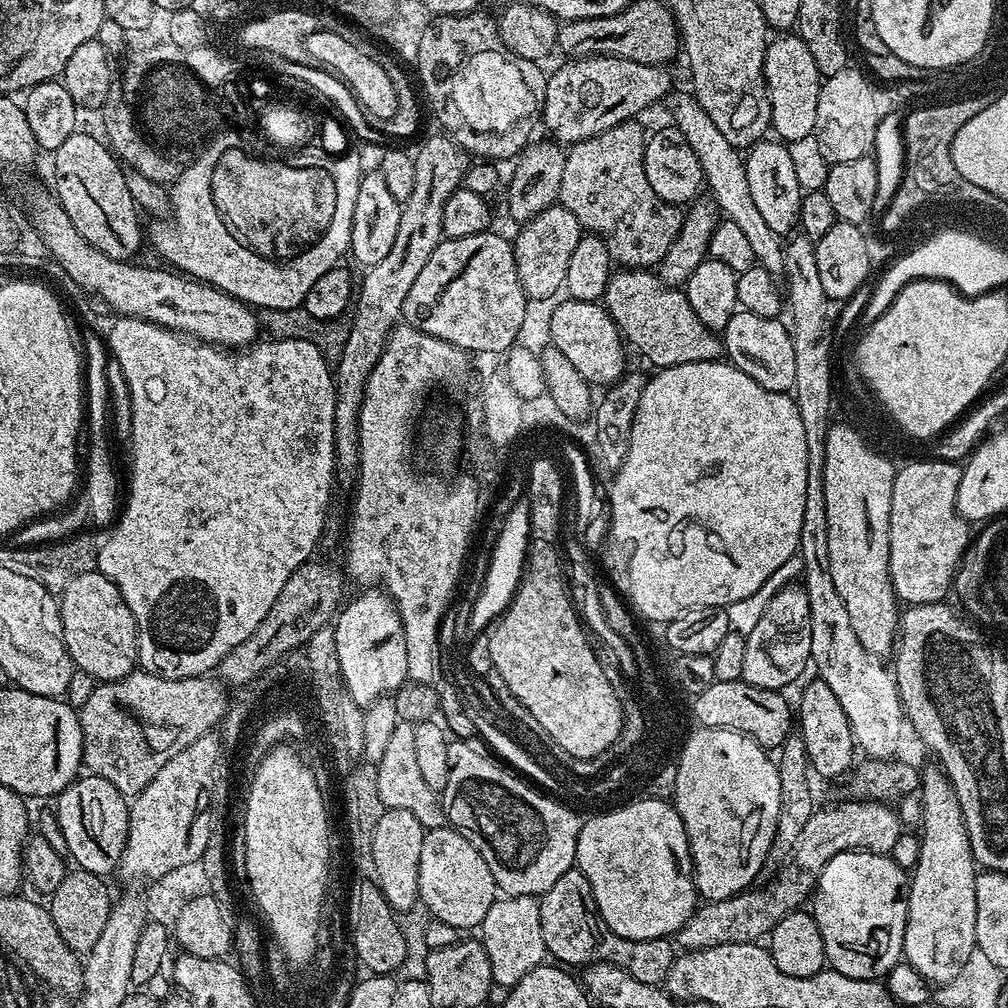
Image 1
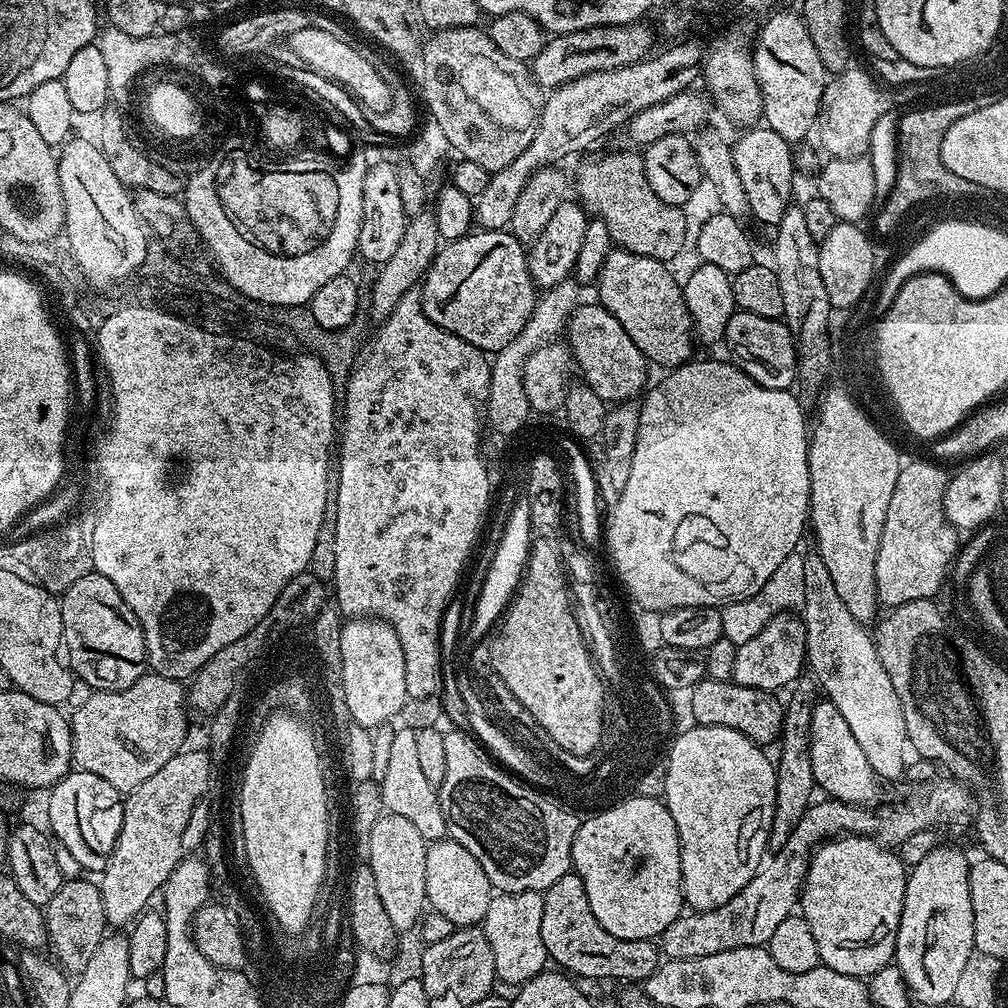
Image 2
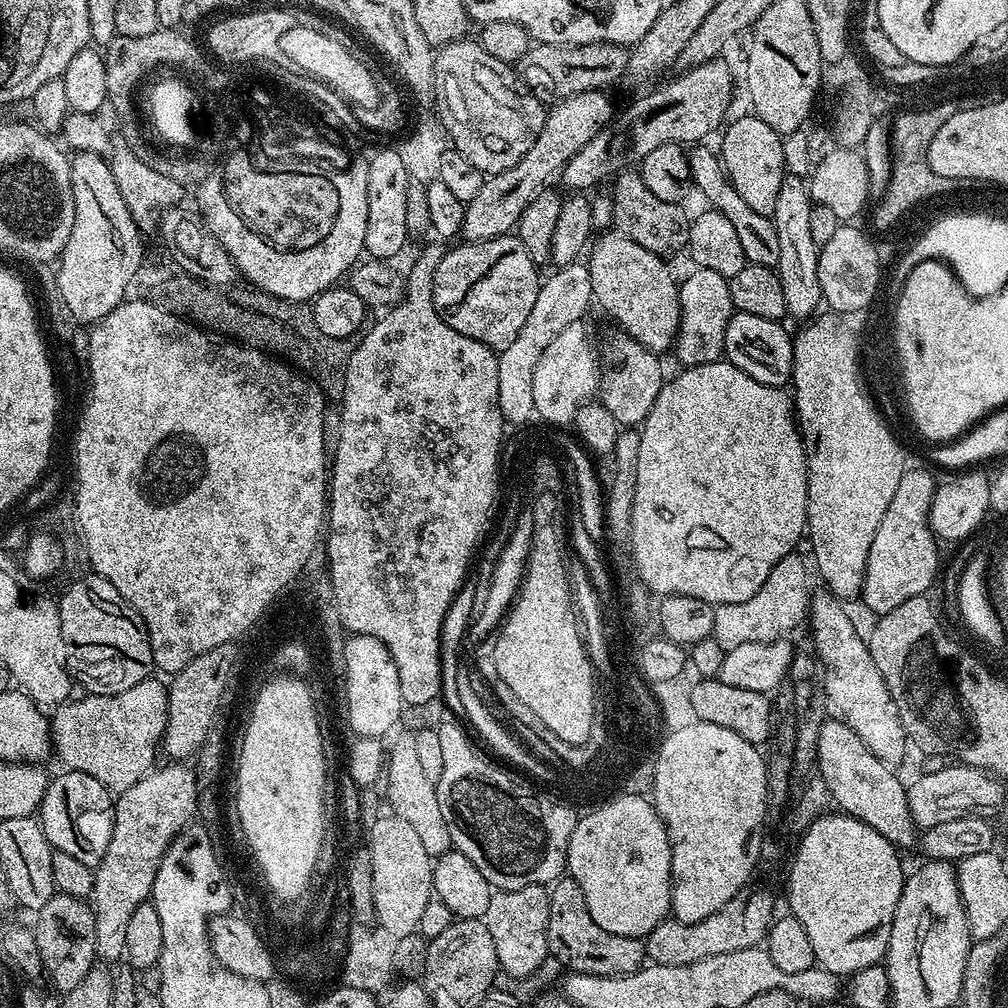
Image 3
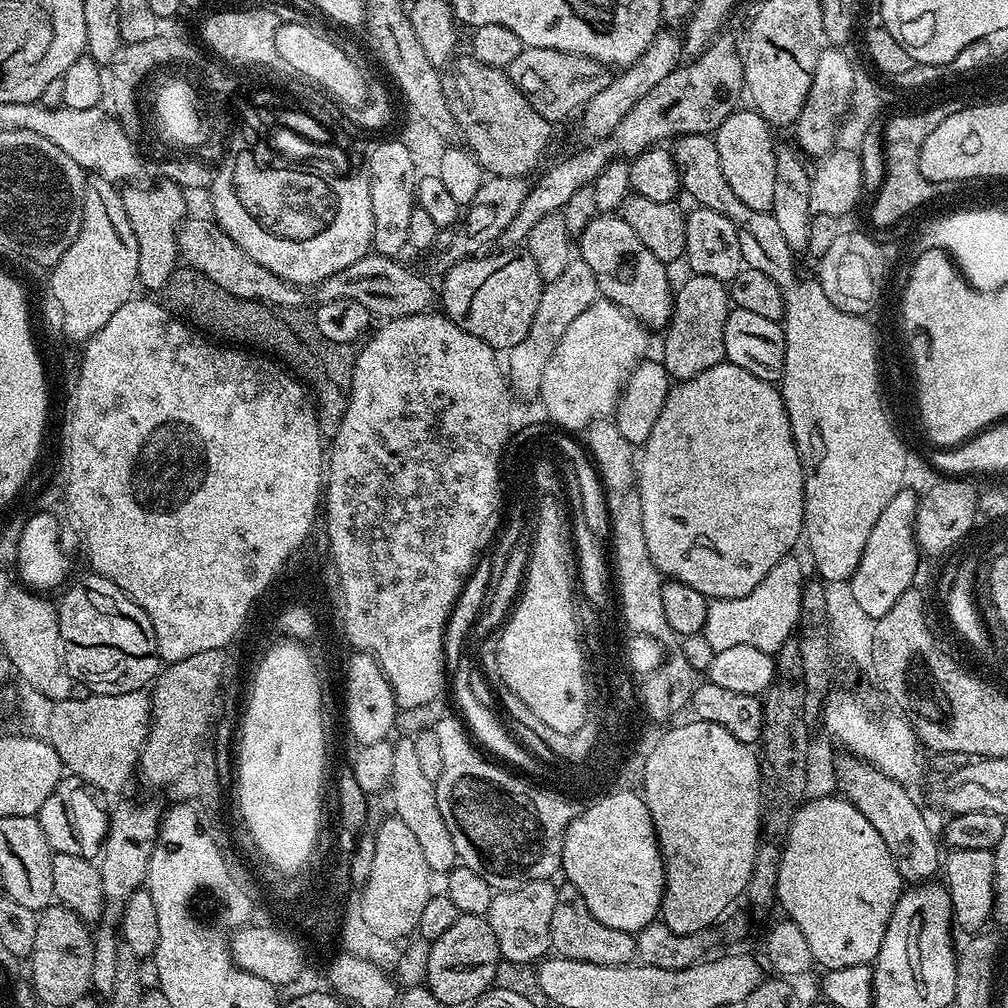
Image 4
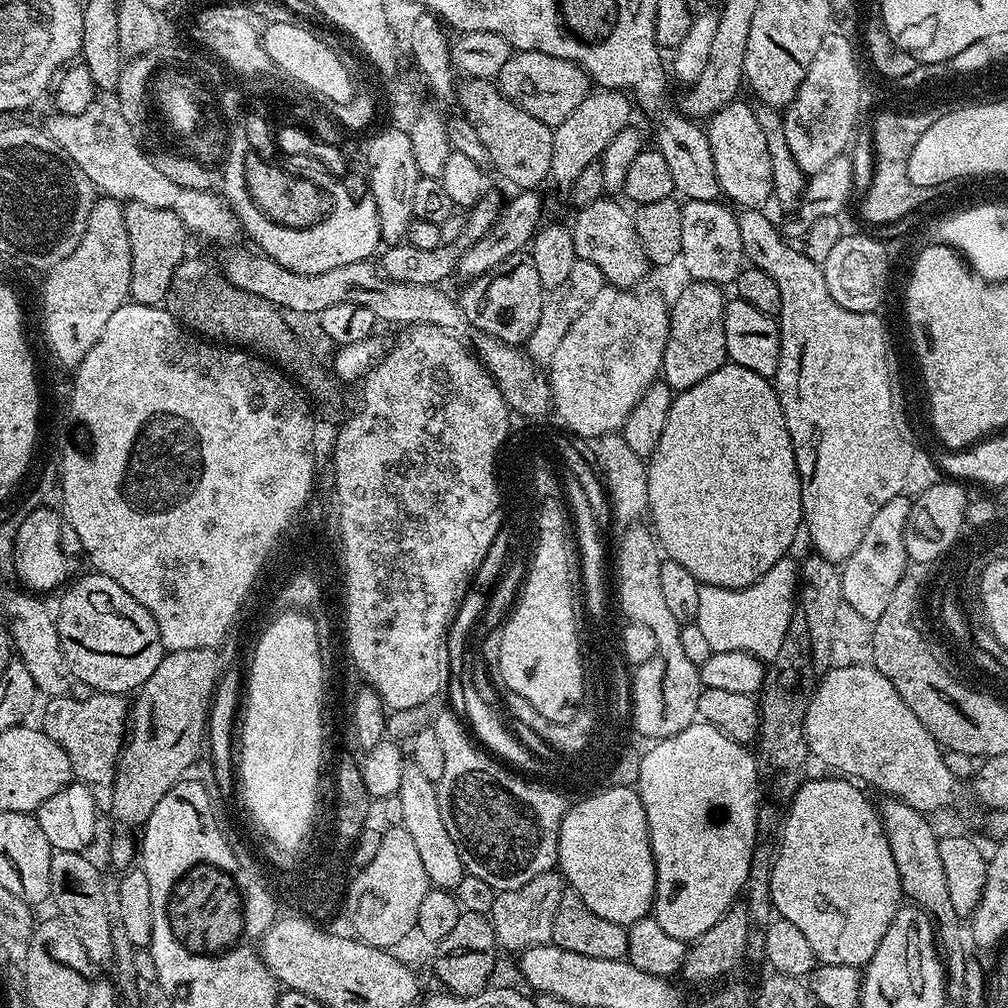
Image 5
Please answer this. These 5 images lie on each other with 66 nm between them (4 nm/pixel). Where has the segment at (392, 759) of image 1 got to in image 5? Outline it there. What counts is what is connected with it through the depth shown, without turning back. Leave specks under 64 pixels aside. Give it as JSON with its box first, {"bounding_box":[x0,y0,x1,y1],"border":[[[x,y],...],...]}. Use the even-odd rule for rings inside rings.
{"bounding_box":[396,763,466,890],"border":[[[405,763],[402,770],[402,782],[398,786],[396,795],[402,800],[402,825],[410,834],[419,857],[426,870],[433,889],[454,890],[466,875],[462,854],[458,854],[458,846],[454,846],[454,838],[446,831],[446,822],[442,822],[442,809],[438,807],[436,781],[422,775],[422,770],[412,763]]]}

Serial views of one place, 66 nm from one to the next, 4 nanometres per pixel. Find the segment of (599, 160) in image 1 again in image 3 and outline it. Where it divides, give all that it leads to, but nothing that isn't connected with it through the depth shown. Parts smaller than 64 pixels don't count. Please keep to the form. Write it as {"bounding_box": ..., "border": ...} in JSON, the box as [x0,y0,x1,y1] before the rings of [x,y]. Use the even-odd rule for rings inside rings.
{"bounding_box":[610,171,690,258],"border":[[[621,171],[615,180],[616,185],[610,188],[610,195],[615,200],[612,220],[615,231],[638,242],[638,246],[646,246],[646,250],[665,258],[671,257],[671,252],[683,253],[688,246],[690,223],[690,216],[683,212],[683,207],[680,204],[662,202],[662,198],[650,194],[639,171]]]}

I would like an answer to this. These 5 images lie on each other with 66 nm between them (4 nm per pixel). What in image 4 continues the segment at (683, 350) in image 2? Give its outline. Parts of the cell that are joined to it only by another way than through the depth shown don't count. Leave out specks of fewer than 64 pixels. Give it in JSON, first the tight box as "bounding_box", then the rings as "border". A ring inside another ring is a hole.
{"bounding_box":[578,214,674,330],"border":[[[597,214],[589,224],[578,233],[578,256],[590,266],[594,274],[594,282],[598,282],[598,293],[603,299],[614,302],[622,310],[626,310],[634,319],[640,321],[649,330],[663,330],[672,319],[672,301],[674,284],[668,281],[665,261],[654,258],[645,244],[638,239],[638,234],[620,214]]]}

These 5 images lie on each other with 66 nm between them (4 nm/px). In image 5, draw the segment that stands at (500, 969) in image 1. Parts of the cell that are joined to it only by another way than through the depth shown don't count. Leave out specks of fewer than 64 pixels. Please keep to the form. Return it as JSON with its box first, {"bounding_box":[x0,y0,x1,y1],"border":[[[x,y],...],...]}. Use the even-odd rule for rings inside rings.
{"bounding_box":[490,870,566,954],"border":[[[553,870],[546,874],[538,874],[538,878],[530,878],[526,886],[518,886],[514,890],[496,893],[496,901],[490,913],[496,943],[505,953],[519,954],[528,948],[552,943],[554,934],[554,914],[558,914],[558,902],[562,902],[566,891],[566,881],[559,871]]]}

